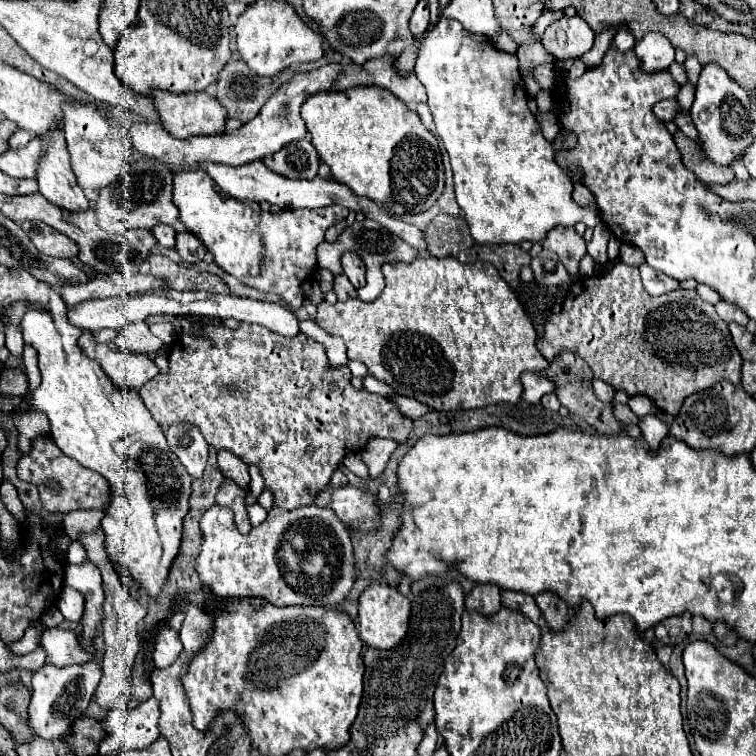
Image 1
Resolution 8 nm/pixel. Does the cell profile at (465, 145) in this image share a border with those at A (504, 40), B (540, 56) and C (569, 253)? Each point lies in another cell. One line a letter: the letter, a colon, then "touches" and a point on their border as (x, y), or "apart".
A: touches (501, 49)
B: touches (518, 65)
C: touches (554, 228)

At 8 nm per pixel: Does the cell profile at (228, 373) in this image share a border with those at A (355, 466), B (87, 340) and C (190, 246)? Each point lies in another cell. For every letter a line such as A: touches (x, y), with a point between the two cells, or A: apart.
A: touches (347, 455)
B: touches (148, 381)
C: apart

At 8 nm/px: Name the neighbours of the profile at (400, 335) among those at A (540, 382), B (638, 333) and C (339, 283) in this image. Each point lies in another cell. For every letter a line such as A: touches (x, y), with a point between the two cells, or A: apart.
A: touches (521, 381)
B: touches (540, 352)
C: touches (347, 299)

